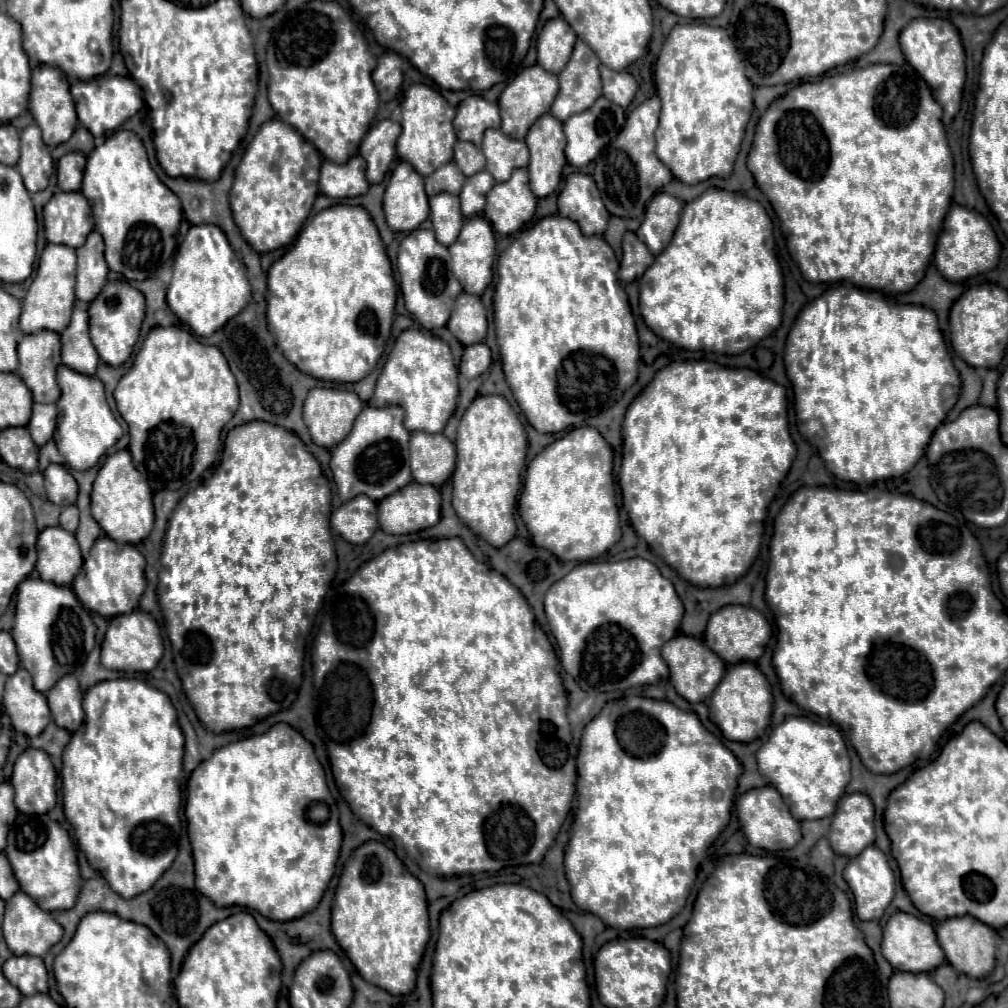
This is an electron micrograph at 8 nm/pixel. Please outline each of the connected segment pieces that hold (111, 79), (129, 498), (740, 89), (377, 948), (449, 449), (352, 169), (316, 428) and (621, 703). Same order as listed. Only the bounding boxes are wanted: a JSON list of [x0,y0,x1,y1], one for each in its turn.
[[71,75,143,139],[91,449,153,545],[655,25,753,185],[331,841,429,995],[408,433,455,487],[319,155,369,197],[303,387,363,449],[565,697,743,929]]

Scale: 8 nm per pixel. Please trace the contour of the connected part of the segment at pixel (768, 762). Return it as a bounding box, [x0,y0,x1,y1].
[757,717,851,821]

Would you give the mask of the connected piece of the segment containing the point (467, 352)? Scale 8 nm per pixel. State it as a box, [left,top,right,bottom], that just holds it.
[459,343,491,379]

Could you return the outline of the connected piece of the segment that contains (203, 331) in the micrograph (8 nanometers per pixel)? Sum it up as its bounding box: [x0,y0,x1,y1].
[167,225,251,337]

